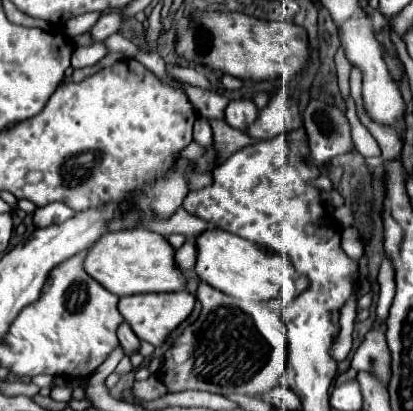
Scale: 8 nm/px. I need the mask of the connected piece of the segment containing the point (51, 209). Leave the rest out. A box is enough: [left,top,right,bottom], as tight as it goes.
[33,203,75,227]

